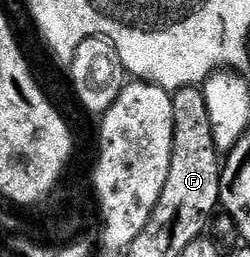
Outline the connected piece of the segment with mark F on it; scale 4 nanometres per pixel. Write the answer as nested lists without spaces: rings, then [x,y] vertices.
[[[187,86],[172,94],[174,104],[174,148],[170,176],[153,214],[207,214],[213,217],[220,206],[222,158],[212,136],[212,125],[200,86]]]

